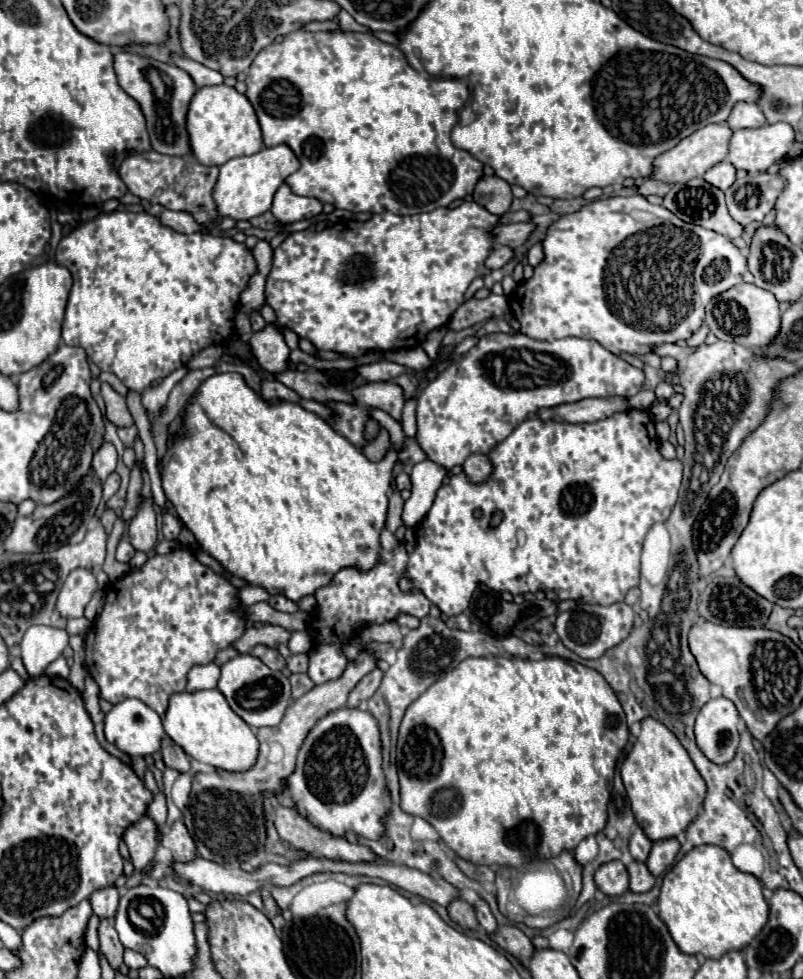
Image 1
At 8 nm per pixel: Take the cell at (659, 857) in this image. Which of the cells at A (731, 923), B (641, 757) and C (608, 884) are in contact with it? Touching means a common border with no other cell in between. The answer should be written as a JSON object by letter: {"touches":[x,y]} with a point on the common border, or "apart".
{"A":{"touches":[673,864]},"B":{"touches":[665,839]},"C":"apart"}

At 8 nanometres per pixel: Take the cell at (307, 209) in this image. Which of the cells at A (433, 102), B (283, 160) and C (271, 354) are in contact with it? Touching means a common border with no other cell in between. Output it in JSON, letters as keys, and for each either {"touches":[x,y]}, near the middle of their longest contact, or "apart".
{"A":{"touches":[303,195]},"B":{"touches":[274,196]},"C":"apart"}

